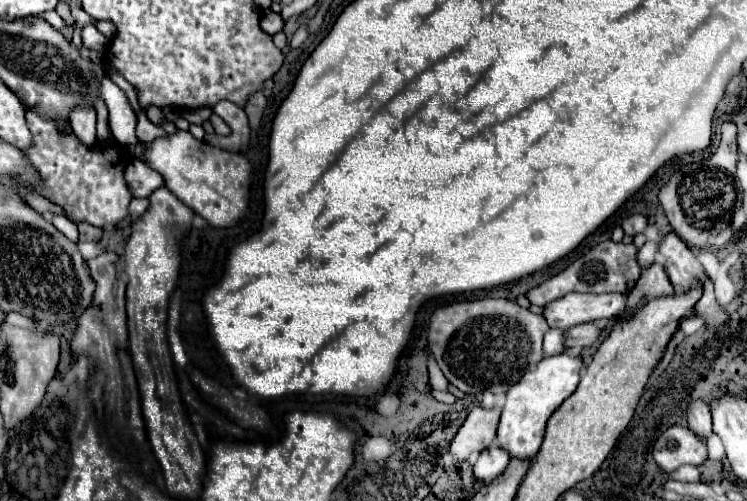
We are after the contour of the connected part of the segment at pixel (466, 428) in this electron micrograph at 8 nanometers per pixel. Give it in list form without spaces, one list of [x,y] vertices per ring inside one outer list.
[[[480,406],[468,412],[468,418],[454,436],[450,450],[456,460],[472,460],[478,452],[488,448],[496,438],[500,408],[484,410]]]

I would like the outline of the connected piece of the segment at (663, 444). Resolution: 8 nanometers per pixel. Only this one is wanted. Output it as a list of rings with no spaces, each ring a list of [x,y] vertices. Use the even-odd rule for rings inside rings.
[[[680,424],[670,426],[654,444],[654,460],[666,472],[674,472],[682,464],[700,466],[706,458],[706,440]]]

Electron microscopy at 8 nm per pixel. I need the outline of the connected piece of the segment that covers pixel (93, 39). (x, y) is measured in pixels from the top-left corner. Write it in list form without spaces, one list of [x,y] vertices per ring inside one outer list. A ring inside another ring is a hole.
[[[86,24],[82,28],[82,44],[84,48],[90,48],[90,50],[98,50],[98,52],[104,52],[106,50],[106,44],[108,44],[108,38],[104,38],[94,24]]]

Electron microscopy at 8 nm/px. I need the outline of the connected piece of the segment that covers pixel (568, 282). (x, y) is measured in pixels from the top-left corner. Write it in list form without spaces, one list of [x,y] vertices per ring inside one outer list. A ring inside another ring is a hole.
[[[600,242],[594,248],[586,250],[580,258],[576,258],[566,270],[562,270],[560,274],[548,278],[546,282],[542,282],[540,286],[532,288],[526,292],[526,298],[530,300],[530,304],[536,306],[544,306],[568,292],[592,292],[592,294],[602,294],[602,292],[620,292],[620,294],[628,294],[636,280],[640,278],[640,264],[638,264],[638,248],[634,244],[622,244],[622,242]]]

